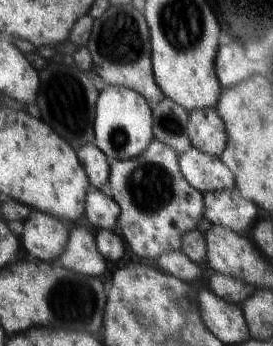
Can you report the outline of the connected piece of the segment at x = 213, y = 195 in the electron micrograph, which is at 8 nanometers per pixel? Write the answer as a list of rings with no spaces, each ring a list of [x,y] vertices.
[[[237,188],[221,192],[204,192],[203,217],[211,224],[228,228],[237,234],[250,230],[255,225],[257,206],[245,200]]]

